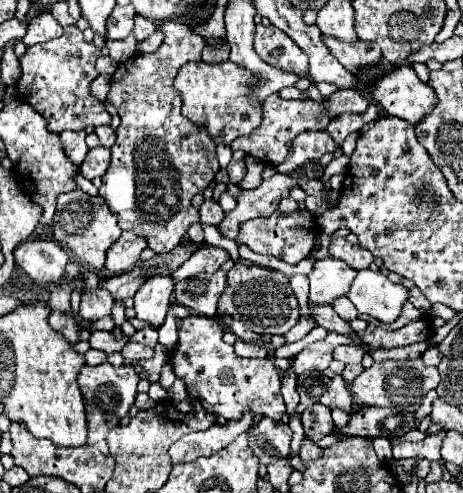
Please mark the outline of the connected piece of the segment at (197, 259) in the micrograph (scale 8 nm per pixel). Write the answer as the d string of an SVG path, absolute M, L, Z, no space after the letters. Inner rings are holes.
M204 246L198 249L190 260L186 260L174 276L174 280L186 280L196 276L198 272L212 274L221 268L222 264L230 258L225 249L216 246Z

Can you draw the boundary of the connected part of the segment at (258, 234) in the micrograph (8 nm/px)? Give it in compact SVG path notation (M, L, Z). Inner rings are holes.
M296 210L290 214L282 214L282 212L274 212L272 216L264 218L264 220L250 220L244 222L240 226L238 236L234 238L236 246L248 246L252 252L258 254L272 254L274 258L284 260L286 264L298 264L300 260L304 260L306 256L310 256L314 244L316 244L316 236L318 236L318 226L316 226L316 218L310 210Z

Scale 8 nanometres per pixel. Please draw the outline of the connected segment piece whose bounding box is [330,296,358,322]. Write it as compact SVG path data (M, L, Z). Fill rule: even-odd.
M340 296L340 298L336 298L336 300L332 300L332 304L330 304L334 310L336 310L336 314L340 316L340 318L344 318L346 322L348 320L354 320L356 318L356 308L354 308L354 304L346 298L346 296Z

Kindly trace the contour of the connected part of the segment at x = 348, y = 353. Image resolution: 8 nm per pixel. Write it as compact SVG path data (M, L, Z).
M338 346L334 350L334 360L340 360L344 364L352 364L352 362L362 362L364 350L358 346Z

